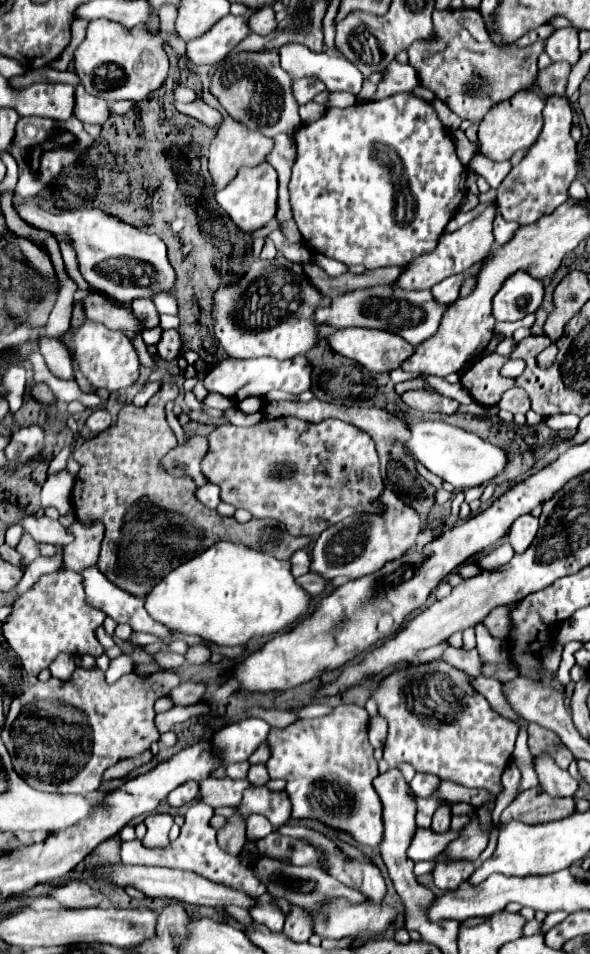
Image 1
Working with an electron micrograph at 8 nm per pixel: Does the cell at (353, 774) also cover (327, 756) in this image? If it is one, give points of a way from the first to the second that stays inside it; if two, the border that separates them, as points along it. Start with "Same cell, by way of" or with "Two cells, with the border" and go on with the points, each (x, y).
Same cell, by way of (331, 767)

